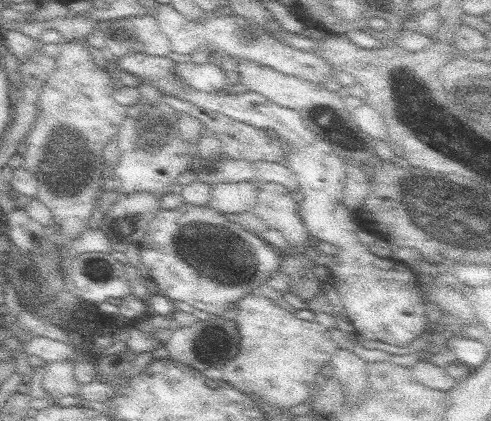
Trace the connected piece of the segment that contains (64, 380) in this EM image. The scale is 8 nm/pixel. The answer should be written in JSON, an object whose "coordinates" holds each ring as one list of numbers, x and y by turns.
{"coordinates":[[72,360,45,365,41,382,49,398,58,400,63,396,79,396,82,384,75,377,75,366,77,363]]}

